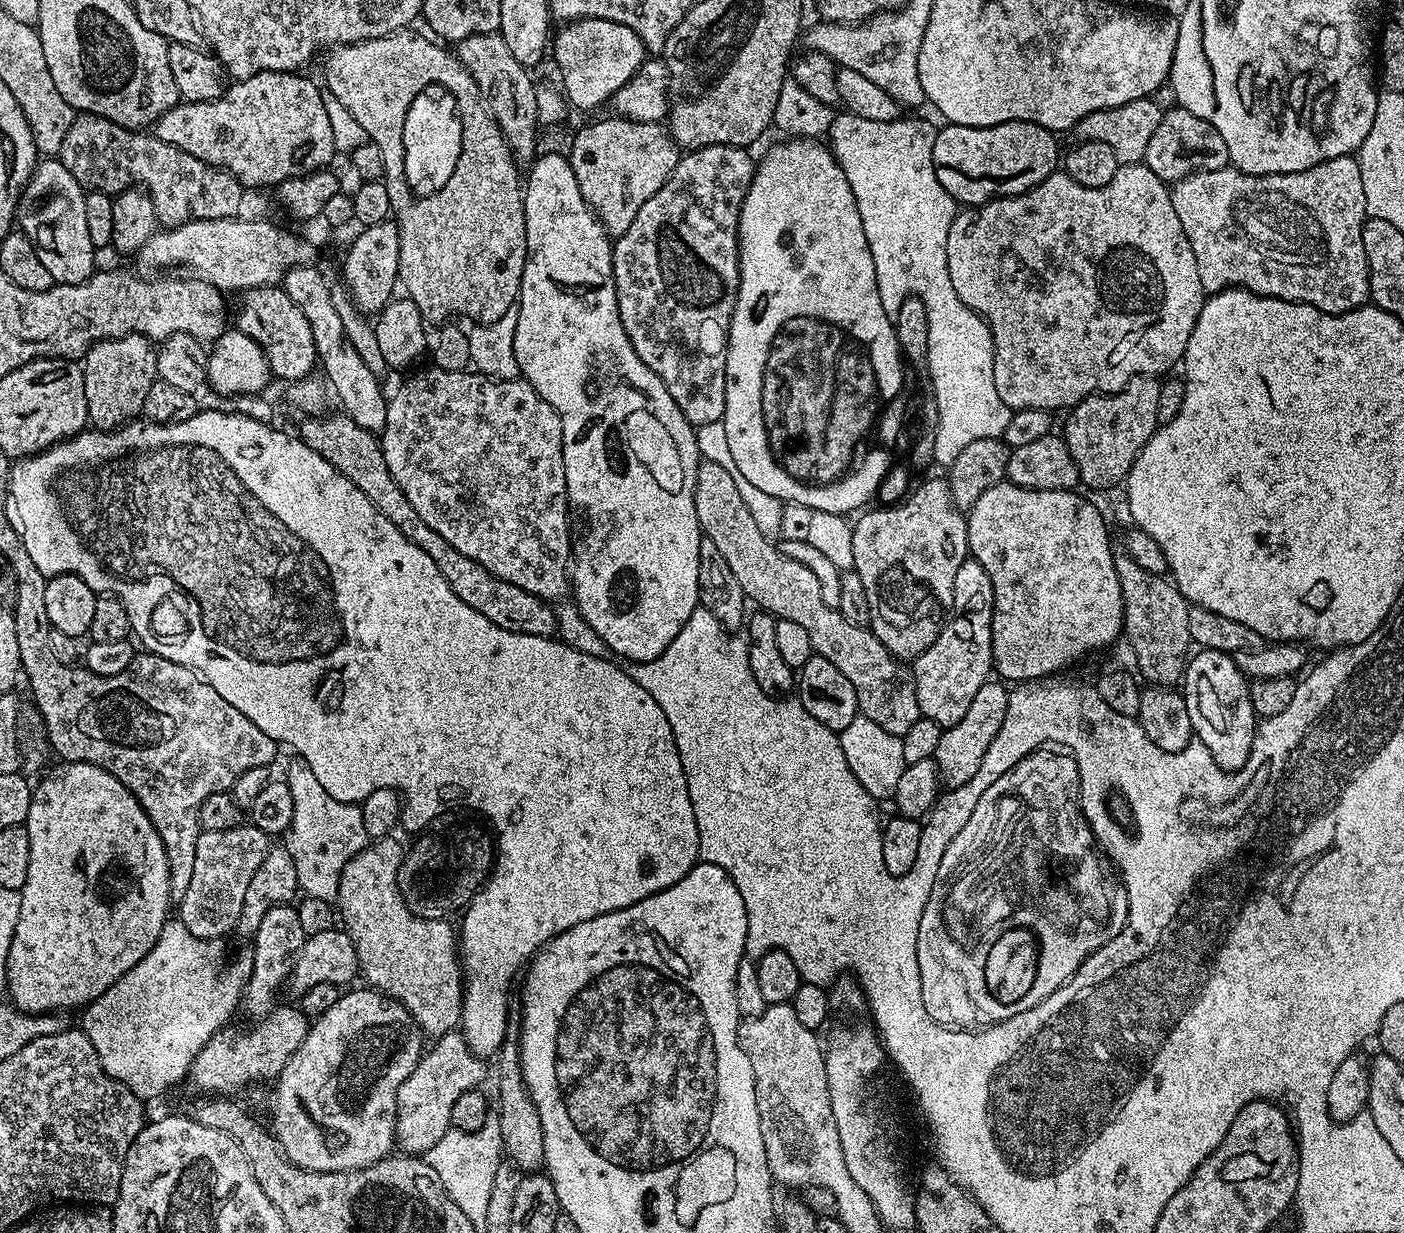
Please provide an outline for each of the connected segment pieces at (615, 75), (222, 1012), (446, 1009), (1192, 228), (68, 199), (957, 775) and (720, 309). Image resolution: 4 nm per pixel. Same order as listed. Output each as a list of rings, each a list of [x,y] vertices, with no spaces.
[[[574,20],[561,28],[554,36],[556,68],[564,79],[564,95],[573,109],[605,107],[612,95],[636,76],[646,59],[644,41],[630,26],[609,20]]]
[[[169,918],[162,926],[162,934],[158,934],[158,942],[154,942],[150,954],[146,954],[146,958],[142,958],[142,962],[138,962],[138,966],[126,970],[126,974],[122,974],[122,978],[118,978],[118,982],[114,982],[114,986],[110,986],[110,990],[106,990],[106,994],[102,994],[94,1003],[83,1009],[82,1030],[90,1038],[94,1050],[98,1054],[98,1062],[102,1062],[104,1073],[110,1078],[122,1082],[141,1102],[149,1102],[148,1100],[154,1099],[155,1096],[162,1095],[171,1084],[178,1083],[180,1079],[183,1081],[189,1075],[189,1068],[195,1062],[198,1052],[210,1042],[214,1033],[233,1019],[231,1016],[235,1014],[236,1008],[238,1012],[241,1007],[244,988],[250,982],[250,974],[254,970],[254,954],[251,947],[244,946],[237,950],[234,960],[225,967],[220,964],[224,960],[224,943],[223,939],[199,940],[194,938],[194,934],[190,934],[190,930],[186,930],[186,926],[179,918]]]
[[[396,838],[369,842],[357,856],[346,862],[335,903],[338,905],[339,919],[344,919],[343,927],[354,942],[360,972],[369,980],[365,981],[373,989],[397,1000],[416,1019],[421,1032],[439,1038],[459,1025],[460,1011],[464,1008],[464,978],[458,955],[458,932],[453,925],[451,928],[448,920],[418,918],[418,914],[408,909],[398,890],[398,870],[405,855],[406,848]]]
[[[1355,155],[1330,158],[1321,164],[1310,166],[1310,170],[1279,172],[1269,176],[1251,176],[1245,172],[1239,172],[1237,168],[1231,166],[1209,172],[1195,172],[1186,178],[1175,181],[1171,185],[1170,191],[1174,210],[1182,222],[1182,230],[1186,230],[1186,238],[1190,238],[1190,250],[1194,250],[1194,258],[1198,262],[1198,278],[1202,278],[1205,293],[1222,292],[1226,288],[1245,288],[1248,292],[1256,292],[1259,296],[1309,304],[1332,316],[1354,310],[1369,299],[1368,263],[1366,262],[1366,250],[1362,246],[1362,226],[1368,207],[1366,206],[1366,194],[1362,190],[1362,170],[1359,159]]]
[[[44,158],[37,163],[16,204],[19,231],[30,238],[34,250],[38,250],[38,259],[50,270],[50,278],[56,284],[81,284],[97,267],[98,250],[90,242],[86,227],[85,191],[59,158]]]
[[[988,679],[982,690],[978,690],[974,702],[970,702],[966,715],[954,726],[941,731],[934,759],[945,789],[957,788],[962,786],[962,782],[970,782],[970,778],[974,778],[974,773],[978,771],[978,766],[982,766],[982,757],[986,755],[990,742],[994,742],[994,734],[998,734],[1001,729],[1002,718],[1006,718],[1008,693],[1009,689],[999,679]]]
[[[715,144],[705,148],[693,148],[687,154],[681,155],[678,166],[670,174],[670,178],[650,198],[650,202],[642,202],[642,210],[630,222],[630,230],[626,234],[615,237],[612,245],[612,265],[614,266],[614,282],[616,283],[616,297],[618,298],[618,314],[622,318],[622,326],[642,362],[662,378],[666,390],[670,390],[670,398],[678,402],[678,410],[688,419],[689,425],[699,426],[706,423],[723,421],[726,406],[726,350],[728,349],[728,331],[736,305],[736,295],[740,285],[740,255],[738,254],[738,226],[740,225],[740,211],[742,202],[748,193],[752,176],[756,172],[754,156],[748,148],[735,148],[729,144]]]

